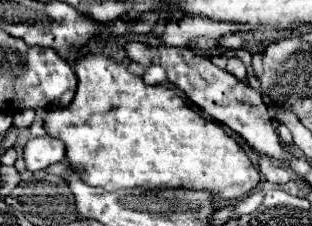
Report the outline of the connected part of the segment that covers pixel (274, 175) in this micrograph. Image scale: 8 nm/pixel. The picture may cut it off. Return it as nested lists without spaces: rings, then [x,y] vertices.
[[[261,156],[261,166],[259,168],[261,168],[261,174],[273,184],[285,184],[285,182],[291,180],[291,174],[283,168],[275,168],[267,156]]]

